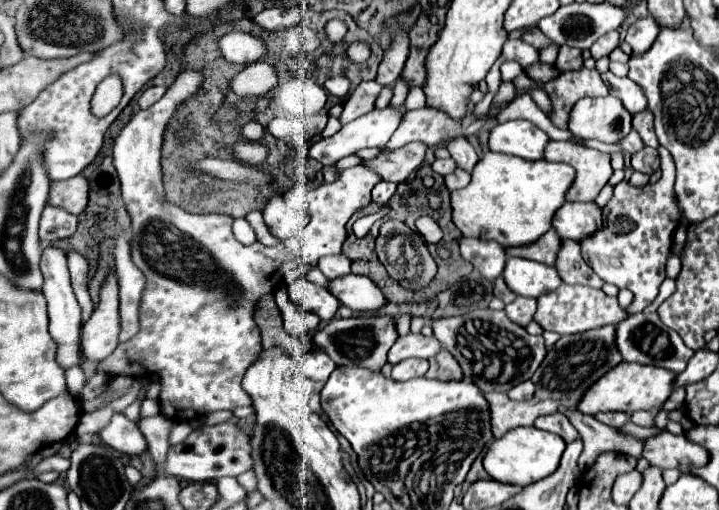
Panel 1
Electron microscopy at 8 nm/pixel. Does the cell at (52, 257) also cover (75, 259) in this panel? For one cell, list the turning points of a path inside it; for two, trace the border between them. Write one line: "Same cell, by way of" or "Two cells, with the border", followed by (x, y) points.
Two cells, with the border (66, 251), (68, 269), (70, 272), (70, 281), (75, 296), (77, 297), (78, 303), (81, 305), (82, 308), (82, 323)

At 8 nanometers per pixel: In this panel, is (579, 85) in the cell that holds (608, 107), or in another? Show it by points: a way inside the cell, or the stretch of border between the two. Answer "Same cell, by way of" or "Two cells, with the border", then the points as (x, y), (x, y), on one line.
Two cells, with the border (568, 129), (570, 113), (572, 112), (573, 106), (575, 106), (575, 104), (579, 100), (588, 97), (598, 98), (609, 95)

